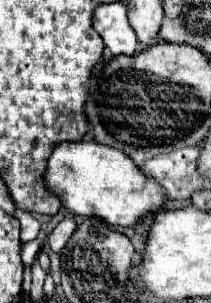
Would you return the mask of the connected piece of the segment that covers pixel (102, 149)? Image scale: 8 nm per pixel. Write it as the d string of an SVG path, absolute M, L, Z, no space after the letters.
M96 141L58 143L48 159L44 181L48 189L62 199L62 205L68 211L74 215L98 217L110 225L134 227L148 213L156 213L166 207L162 185L150 181L124 151Z

